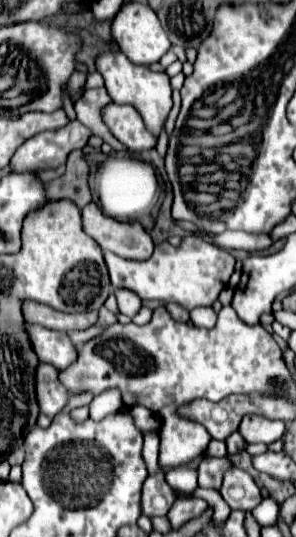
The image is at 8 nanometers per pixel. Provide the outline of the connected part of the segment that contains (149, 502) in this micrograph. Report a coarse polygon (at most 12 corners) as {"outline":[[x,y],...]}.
{"outline":[[164,472],[150,474],[142,486],[144,516],[166,516],[176,492]]}

